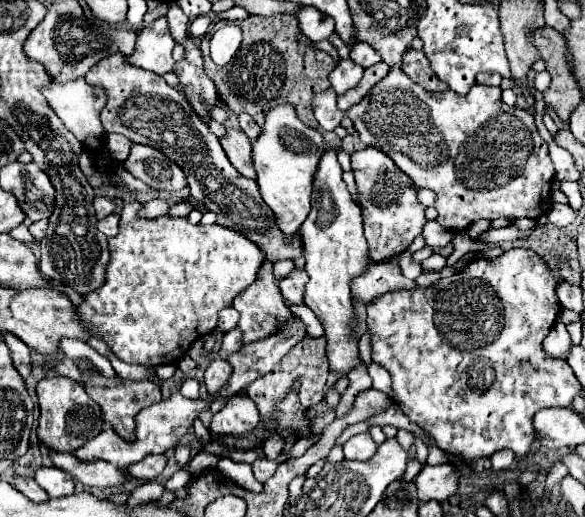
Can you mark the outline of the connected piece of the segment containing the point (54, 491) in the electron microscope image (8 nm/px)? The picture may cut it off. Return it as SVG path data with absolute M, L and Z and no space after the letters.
M41 466L35 470L35 482L45 488L51 498L61 498L61 496L69 496L75 492L75 480L65 474L63 470L59 468L53 468L53 466Z

